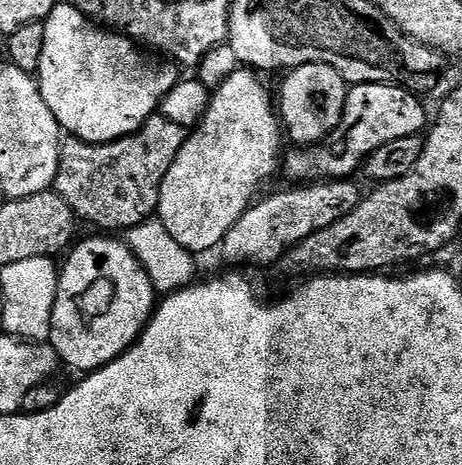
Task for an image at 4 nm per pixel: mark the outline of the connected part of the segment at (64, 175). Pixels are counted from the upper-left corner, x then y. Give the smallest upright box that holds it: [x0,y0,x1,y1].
[54,113,188,233]

